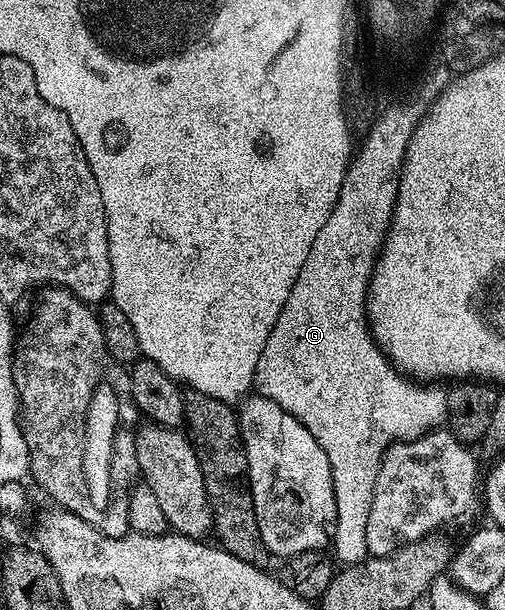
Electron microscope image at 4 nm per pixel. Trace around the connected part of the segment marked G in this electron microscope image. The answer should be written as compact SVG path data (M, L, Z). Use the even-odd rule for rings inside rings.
M423 81L417 84L417 89L409 92L411 101L405 101L395 105L392 112L385 114L384 120L376 125L368 143L362 143L355 151L355 156L347 166L344 183L339 186L336 206L327 214L328 217L318 228L318 239L314 239L314 247L310 247L310 255L306 255L306 263L290 291L290 299L286 299L286 307L278 315L278 323L270 331L270 339L266 339L266 347L262 347L262 355L258 359L254 385L263 396L274 399L283 409L290 411L290 415L298 418L304 426L318 439L318 443L326 451L332 467L334 479L334 499L336 500L336 516L334 518L334 533L336 529L336 549L334 557L341 566L356 565L369 556L366 547L366 519L370 516L370 503L374 499L374 487L378 479L380 461L384 458L384 451L397 439L411 439L422 433L429 432L441 424L440 420L448 417L448 389L440 386L440 383L417 383L409 379L393 362L387 353L380 348L380 342L372 336L372 326L368 323L368 290L372 283L372 270L383 250L384 243L388 239L388 231L392 227L392 213L396 210L396 197L400 194L400 175L404 171L404 158L408 156L408 144L412 133L418 128L420 109L424 109L424 97L432 97L436 89L440 89L440 81Z

